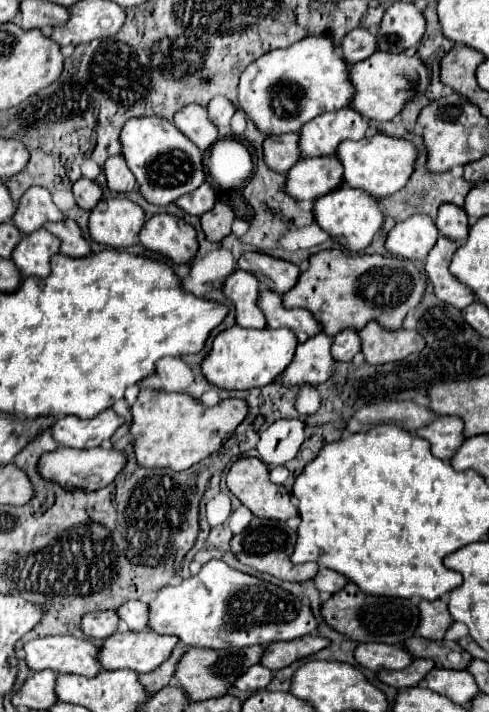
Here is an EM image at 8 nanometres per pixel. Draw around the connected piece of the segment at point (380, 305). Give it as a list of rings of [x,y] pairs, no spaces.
[[[332,249],[310,255],[308,269],[300,273],[298,283],[282,297],[282,303],[288,309],[302,307],[312,311],[316,321],[322,323],[322,331],[326,335],[338,335],[344,329],[360,331],[368,321],[376,321],[380,323],[380,327],[394,331],[400,329],[406,313],[420,303],[424,289],[426,289],[426,281],[422,281],[420,271],[414,267],[412,261],[404,261],[398,257],[382,257],[382,255],[348,255],[338,249]]]

